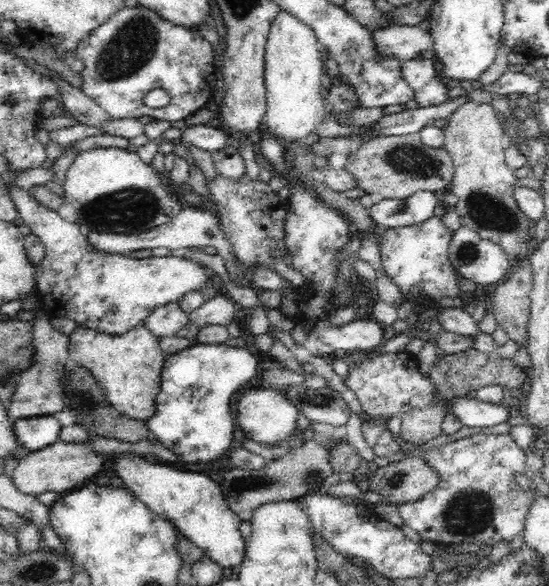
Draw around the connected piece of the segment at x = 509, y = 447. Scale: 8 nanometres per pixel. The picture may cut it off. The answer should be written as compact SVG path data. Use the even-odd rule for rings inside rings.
M475 433L422 452L418 457L439 476L437 487L418 502L396 507L403 524L416 530L423 540L442 546L462 542L483 546L511 542L522 532L533 497L516 483L516 475L526 472L526 452L508 433Z

